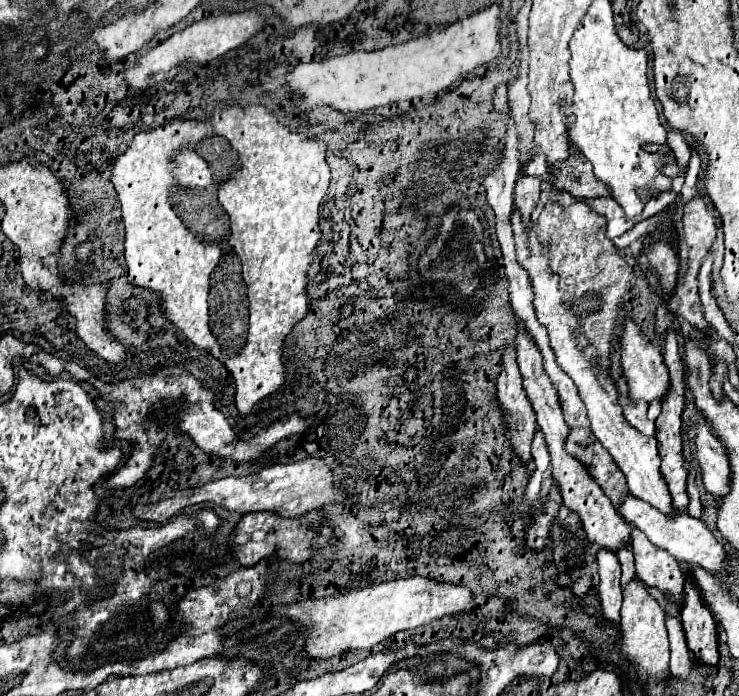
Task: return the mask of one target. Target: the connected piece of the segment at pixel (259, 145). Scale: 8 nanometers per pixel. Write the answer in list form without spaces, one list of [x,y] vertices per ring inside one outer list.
[[[216,102],[214,112],[208,120],[170,120],[150,132],[138,132],[130,146],[116,158],[112,166],[112,184],[118,192],[122,204],[122,218],[126,226],[126,264],[128,264],[128,282],[140,288],[148,288],[160,296],[160,306],[164,316],[184,332],[184,336],[202,350],[208,350],[216,360],[220,360],[230,376],[234,378],[236,386],[236,406],[240,416],[248,416],[256,402],[276,392],[284,380],[286,370],[282,364],[282,346],[286,336],[292,328],[310,312],[312,298],[306,294],[308,286],[308,268],[314,260],[314,252],[322,242],[320,230],[320,204],[328,190],[330,182],[330,168],[326,164],[326,144],[322,140],[306,138],[298,132],[288,130],[282,126],[276,116],[260,104],[252,106],[238,106],[230,102]]]

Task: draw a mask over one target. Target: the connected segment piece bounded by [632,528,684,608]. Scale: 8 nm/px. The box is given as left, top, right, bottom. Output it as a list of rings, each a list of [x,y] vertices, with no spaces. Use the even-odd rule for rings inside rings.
[[[636,528],[632,530],[632,548],[636,556],[638,578],[660,592],[670,594],[672,602],[678,602],[676,606],[680,608],[684,596],[684,574],[678,570],[676,560],[668,552],[662,552],[658,546],[654,546]]]

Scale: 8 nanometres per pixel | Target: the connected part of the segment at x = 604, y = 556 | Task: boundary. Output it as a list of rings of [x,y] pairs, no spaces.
[[[602,550],[598,552],[598,568],[600,568],[600,604],[606,620],[620,624],[620,606],[622,606],[622,588],[620,588],[620,562],[614,552]]]

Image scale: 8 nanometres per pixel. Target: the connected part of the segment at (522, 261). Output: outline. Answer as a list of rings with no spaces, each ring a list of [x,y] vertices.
[[[514,206],[514,210],[512,210],[510,222],[512,222],[512,232],[514,232],[514,242],[516,242],[516,258],[518,258],[518,264],[528,272],[528,278],[530,278],[530,282],[532,282],[532,290],[534,290],[532,304],[534,304],[534,310],[536,310],[536,318],[538,318],[538,322],[548,330],[550,346],[552,346],[552,350],[554,350],[554,354],[556,354],[558,366],[574,380],[574,384],[576,384],[576,388],[578,388],[578,394],[580,394],[580,398],[582,398],[584,404],[586,404],[592,434],[602,442],[602,446],[610,452],[610,456],[612,456],[614,462],[618,464],[618,468],[624,472],[630,492],[632,492],[636,498],[646,500],[652,508],[660,510],[662,514],[674,516],[676,510],[674,510],[674,506],[672,506],[670,490],[668,490],[668,484],[666,484],[666,480],[664,480],[664,476],[662,476],[662,472],[660,472],[660,462],[662,462],[662,460],[660,460],[660,456],[658,456],[658,442],[656,442],[656,438],[640,434],[636,428],[632,428],[632,426],[624,420],[624,416],[622,416],[622,406],[620,406],[618,400],[616,400],[616,386],[614,386],[612,378],[600,378],[598,372],[592,370],[592,358],[588,358],[588,354],[584,354],[584,352],[576,346],[576,336],[574,336],[574,334],[576,334],[576,326],[580,326],[580,324],[576,322],[576,314],[572,314],[572,310],[568,310],[568,302],[564,302],[564,296],[562,296],[560,286],[558,286],[560,278],[558,278],[556,274],[552,274],[552,270],[550,270],[550,266],[548,266],[548,256],[544,256],[544,244],[540,244],[540,240],[538,240],[538,236],[536,236],[536,230],[534,230],[534,224],[524,226],[524,224],[522,224],[522,216],[520,216],[520,212],[516,210],[516,206]]]

